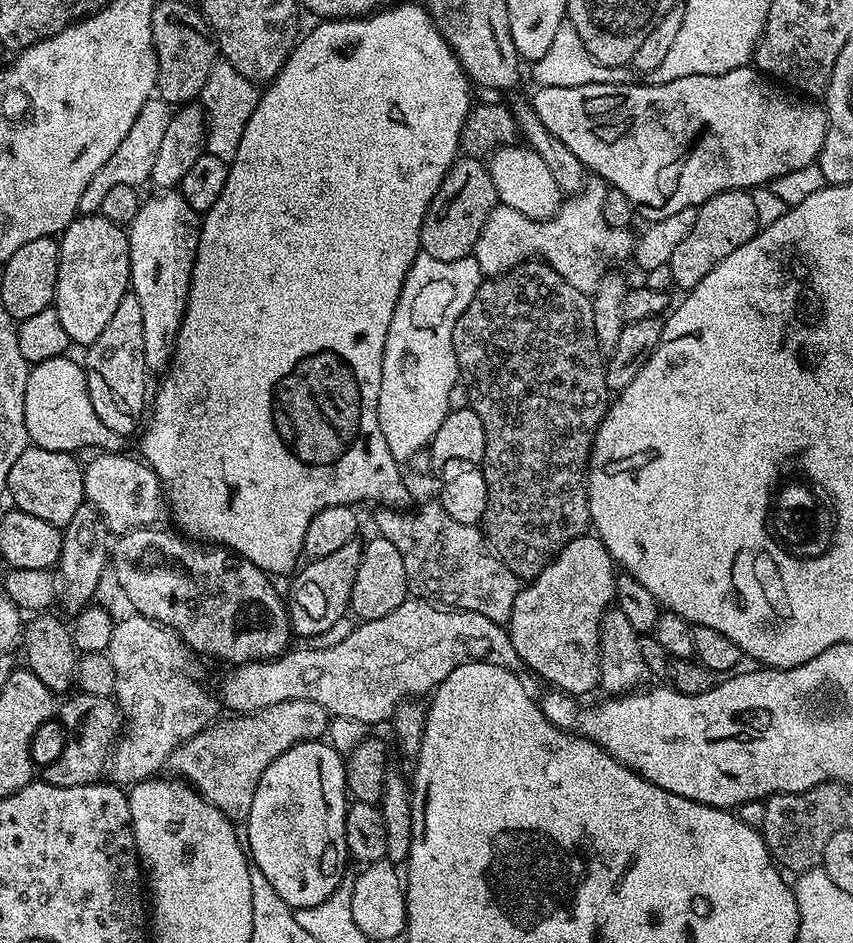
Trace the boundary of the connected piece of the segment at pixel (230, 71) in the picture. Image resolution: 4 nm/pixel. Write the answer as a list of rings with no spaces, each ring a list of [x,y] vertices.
[[[218,62],[210,70],[210,78],[206,78],[206,86],[202,86],[198,97],[199,107],[204,113],[206,131],[204,146],[207,155],[222,158],[230,162],[238,154],[238,142],[242,142],[242,134],[246,130],[246,122],[250,122],[250,114],[260,101],[261,89],[257,81],[242,78],[234,66],[227,62]]]

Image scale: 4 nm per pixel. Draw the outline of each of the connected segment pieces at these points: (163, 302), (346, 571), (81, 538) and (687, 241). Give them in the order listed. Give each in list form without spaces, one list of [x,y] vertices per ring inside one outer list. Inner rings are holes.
[[[160,190],[143,201],[134,214],[134,222],[127,225],[128,257],[130,258],[130,290],[138,298],[142,306],[142,334],[146,338],[146,362],[149,369],[163,369],[169,363],[174,351],[176,335],[188,305],[190,278],[194,268],[194,258],[198,250],[201,217],[186,202],[186,198],[178,190]]]
[[[354,539],[341,549],[334,550],[334,554],[326,554],[326,558],[308,560],[291,577],[292,589],[286,592],[286,603],[288,619],[297,637],[320,636],[330,631],[344,615],[349,615],[350,590],[354,590],[354,574],[358,574],[361,547],[361,541]]]
[[[84,503],[62,530],[62,550],[58,565],[58,604],[70,614],[80,612],[93,598],[104,572],[110,568],[110,533],[100,513]],[[109,539],[109,540],[108,540]]]
[[[732,188],[729,192],[719,192],[714,194],[704,204],[696,208],[696,218],[694,226],[690,226],[690,234],[682,238],[680,245],[674,249],[674,254],[670,254],[670,271],[673,274],[673,285],[678,289],[691,290],[722,262],[738,246],[746,246],[750,238],[754,238],[761,226],[758,222],[756,207],[751,198],[751,191],[743,188]]]

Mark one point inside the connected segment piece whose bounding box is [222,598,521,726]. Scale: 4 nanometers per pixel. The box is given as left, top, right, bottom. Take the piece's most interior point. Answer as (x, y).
(384, 662)

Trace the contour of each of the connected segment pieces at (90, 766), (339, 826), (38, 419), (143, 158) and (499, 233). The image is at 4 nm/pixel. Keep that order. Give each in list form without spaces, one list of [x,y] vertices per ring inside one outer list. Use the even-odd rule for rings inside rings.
[[[72,694],[64,705],[59,705],[58,720],[68,731],[64,749],[44,768],[43,783],[50,786],[82,786],[95,784],[105,771],[108,757],[118,740],[122,728],[122,717],[113,701],[106,696],[94,694]]]
[[[323,739],[307,740],[274,758],[254,790],[254,802],[246,821],[246,848],[251,863],[262,870],[282,901],[293,910],[326,902],[326,898],[345,883],[344,867],[350,864],[346,846],[346,814],[350,797],[344,762],[345,757]]]
[[[61,354],[54,358],[46,358],[46,362],[38,362],[28,369],[24,417],[29,441],[42,450],[58,450],[73,454],[80,454],[83,448],[96,448],[92,450],[105,452],[121,451],[125,447],[123,444],[126,444],[125,437],[114,434],[114,430],[106,430],[106,426],[102,426],[102,418],[98,418],[94,410],[94,402],[90,402],[88,375],[84,373],[81,361],[71,360],[70,357],[71,355]]]
[[[153,98],[147,100],[138,110],[138,118],[134,118],[134,126],[130,126],[130,134],[122,138],[122,143],[114,154],[110,154],[110,159],[94,178],[90,178],[90,186],[82,190],[79,211],[84,214],[99,213],[102,206],[102,198],[113,186],[140,186],[151,177],[154,170],[154,158],[158,158],[158,145],[162,143],[162,138],[166,135],[166,126],[170,126],[174,108],[162,99]]]
[[[599,178],[589,179],[576,195],[569,195],[563,201],[560,210],[549,220],[535,220],[527,217],[526,214],[519,213],[518,210],[508,207],[497,206],[488,216],[488,221],[482,226],[482,234],[478,234],[478,242],[474,249],[474,255],[481,273],[485,277],[491,278],[501,276],[503,272],[509,272],[514,266],[525,264],[527,260],[543,260],[544,263],[558,270],[574,290],[591,294],[596,291],[598,282],[602,282],[605,272],[609,271],[619,260],[624,260],[633,255],[634,236],[628,228],[612,228],[606,222],[602,214],[602,206],[606,206],[606,194],[609,185]]]

